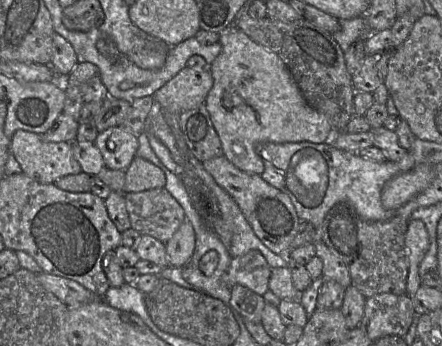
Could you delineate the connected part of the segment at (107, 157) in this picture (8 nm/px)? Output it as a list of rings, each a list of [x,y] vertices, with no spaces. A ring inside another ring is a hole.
[[[120,125],[100,132],[94,145],[100,151],[106,167],[125,171],[136,156],[138,139]]]

